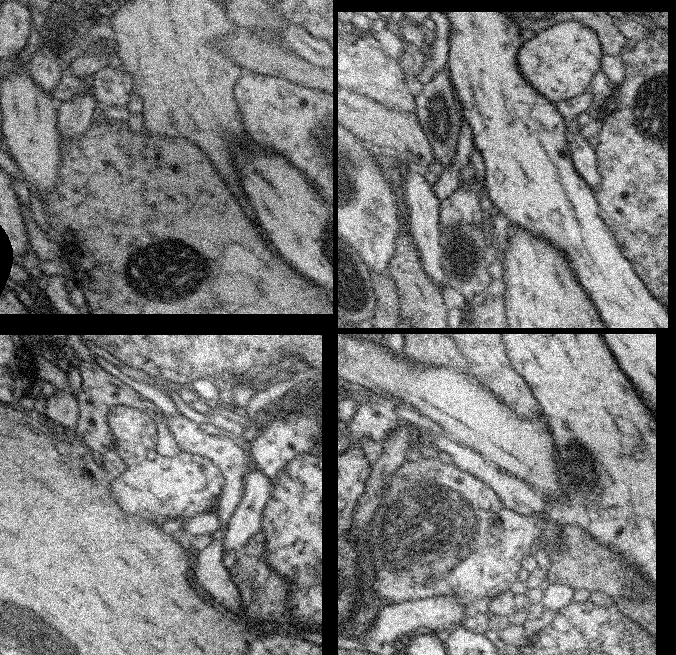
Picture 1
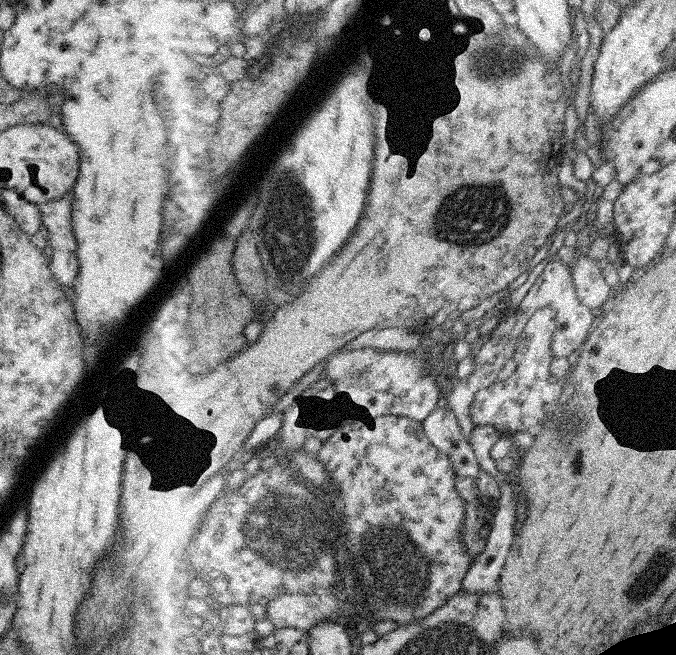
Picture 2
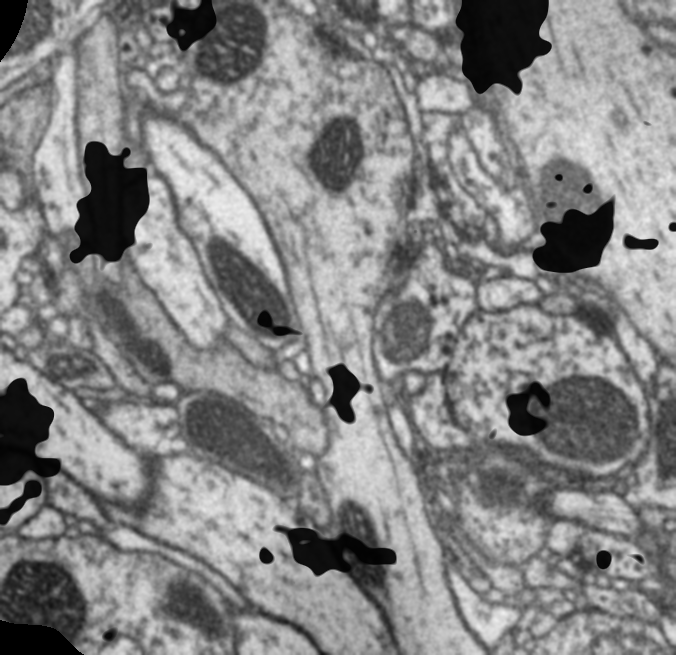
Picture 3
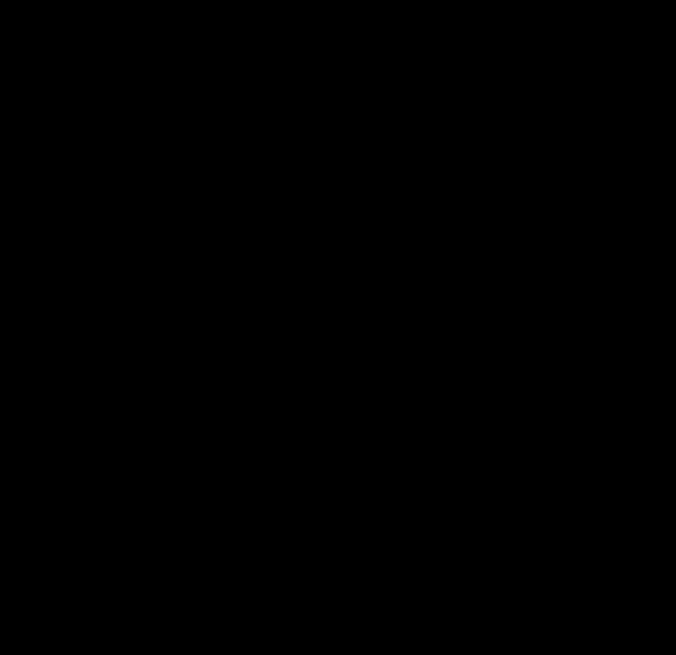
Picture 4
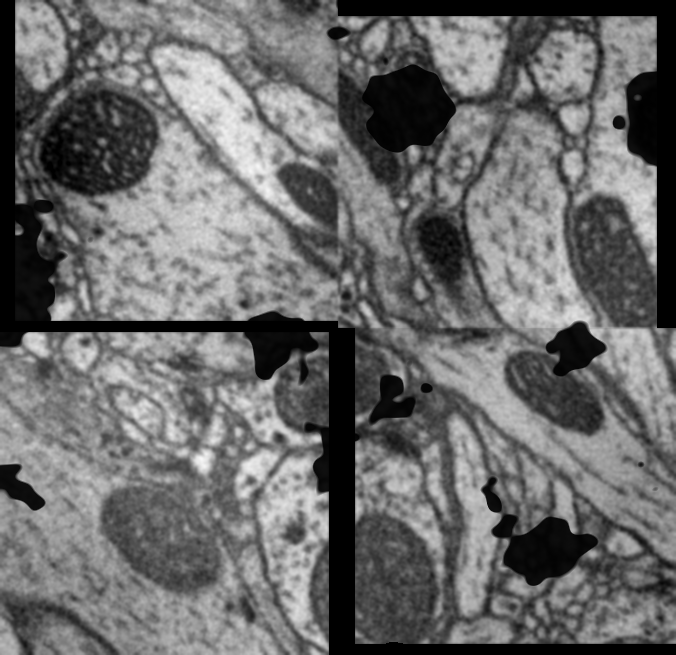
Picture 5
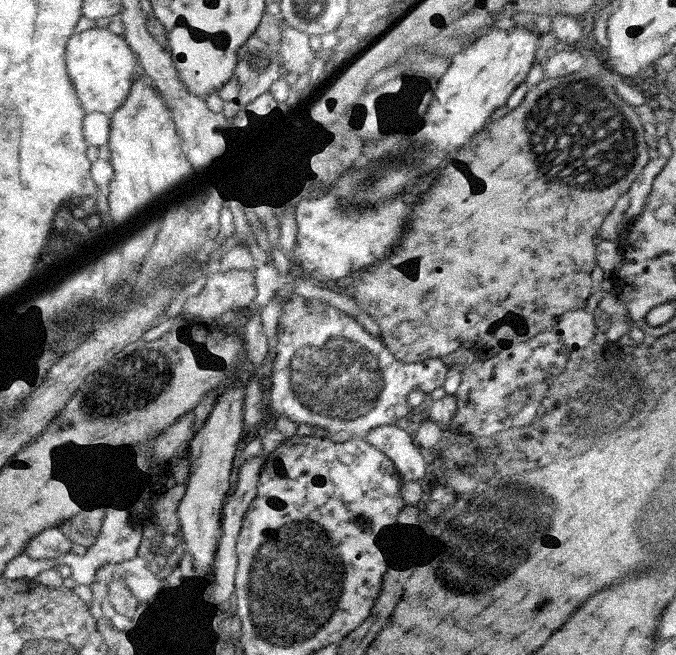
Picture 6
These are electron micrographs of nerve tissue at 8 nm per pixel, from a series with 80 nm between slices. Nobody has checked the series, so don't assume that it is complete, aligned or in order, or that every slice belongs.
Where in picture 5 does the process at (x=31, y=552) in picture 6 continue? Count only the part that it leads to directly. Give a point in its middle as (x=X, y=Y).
(x=617, y=543)

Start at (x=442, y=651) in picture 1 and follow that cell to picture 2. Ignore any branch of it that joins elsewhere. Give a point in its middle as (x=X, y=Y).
(x=331, y=650)

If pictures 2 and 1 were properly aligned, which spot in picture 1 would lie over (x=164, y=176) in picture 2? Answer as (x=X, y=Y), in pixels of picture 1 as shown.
(x=462, y=103)

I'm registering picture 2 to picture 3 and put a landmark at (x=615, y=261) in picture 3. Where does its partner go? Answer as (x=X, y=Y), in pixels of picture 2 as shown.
(x=541, y=507)

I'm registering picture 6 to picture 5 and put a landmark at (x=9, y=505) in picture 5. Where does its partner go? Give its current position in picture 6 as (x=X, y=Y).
(x=653, y=497)

